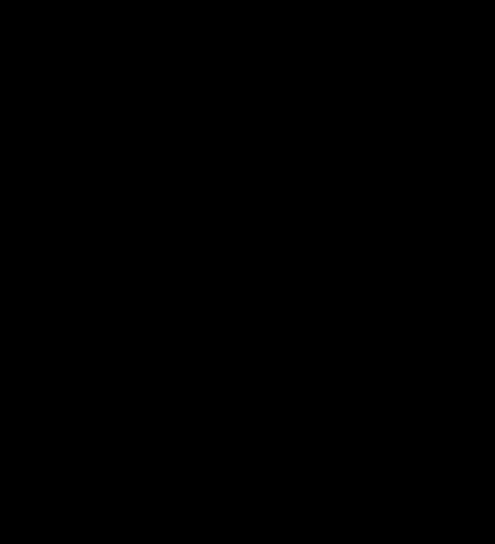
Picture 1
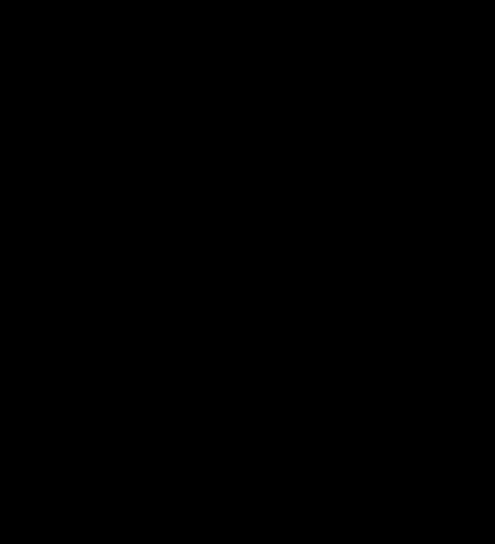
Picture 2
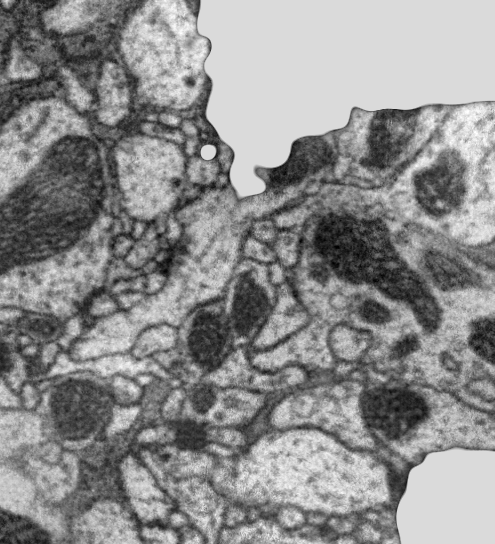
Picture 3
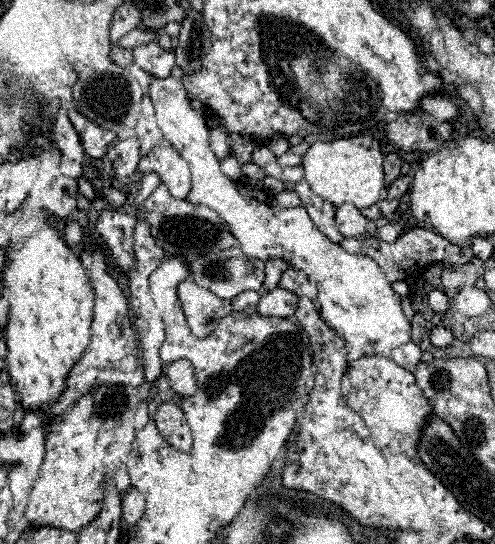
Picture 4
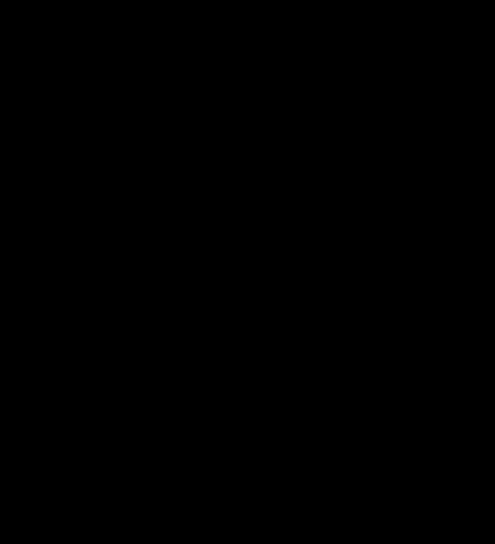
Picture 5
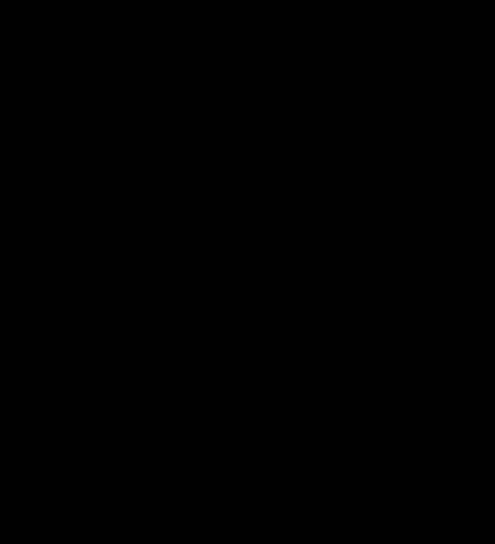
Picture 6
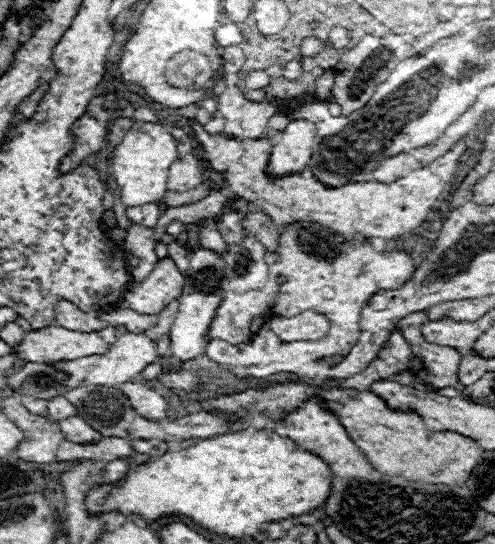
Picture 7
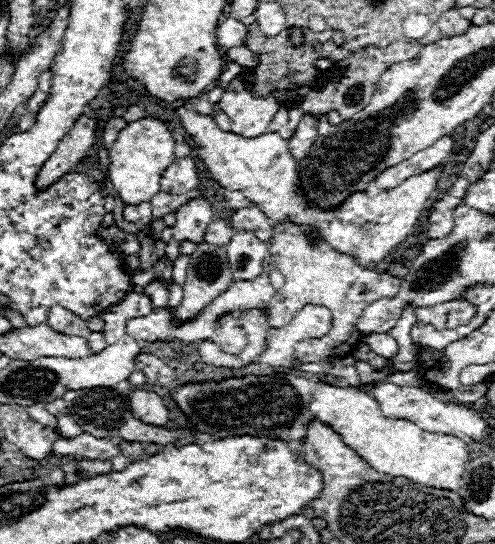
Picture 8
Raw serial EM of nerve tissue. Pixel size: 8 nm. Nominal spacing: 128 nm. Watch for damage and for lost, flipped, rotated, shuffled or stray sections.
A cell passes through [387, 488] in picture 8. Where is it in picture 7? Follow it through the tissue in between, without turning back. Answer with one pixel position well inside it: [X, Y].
[410, 524]

